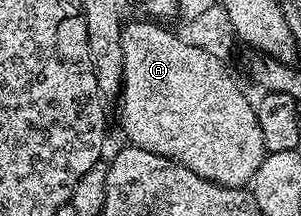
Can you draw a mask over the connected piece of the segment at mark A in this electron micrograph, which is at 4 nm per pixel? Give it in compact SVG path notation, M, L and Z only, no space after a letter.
M142 20L143 22L128 21L123 28L121 36L121 56L123 57L123 88L121 91L121 103L119 114L123 117L123 134L127 137L126 141L130 145L148 150L154 154L160 154L171 159L172 162L180 162L183 166L188 166L193 172L197 172L197 176L201 176L210 182L216 182L222 186L238 186L246 187L250 183L251 178L257 172L257 168L261 164L261 160L266 156L265 140L261 140L261 124L257 124L257 116L255 115L255 106L253 102L247 99L245 91L239 87L237 79L231 75L231 70L224 59L213 56L212 53L205 52L204 49L195 48L191 44L184 41L182 37L177 36L171 30L162 30L160 23L155 20Z

